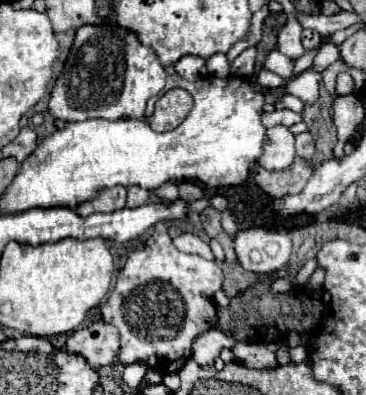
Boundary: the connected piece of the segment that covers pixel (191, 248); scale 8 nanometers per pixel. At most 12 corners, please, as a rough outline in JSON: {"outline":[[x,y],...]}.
{"outline":[[180,234],[172,240],[180,252],[200,254],[214,260],[206,242],[194,234]]}

